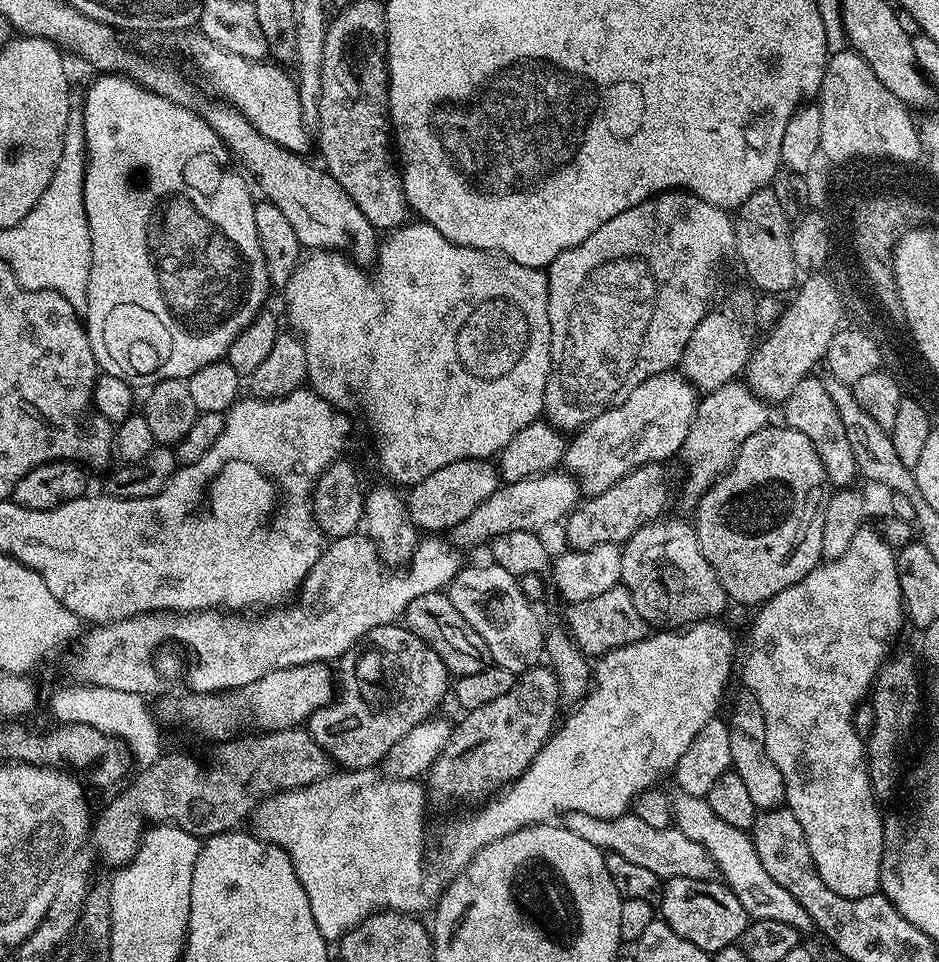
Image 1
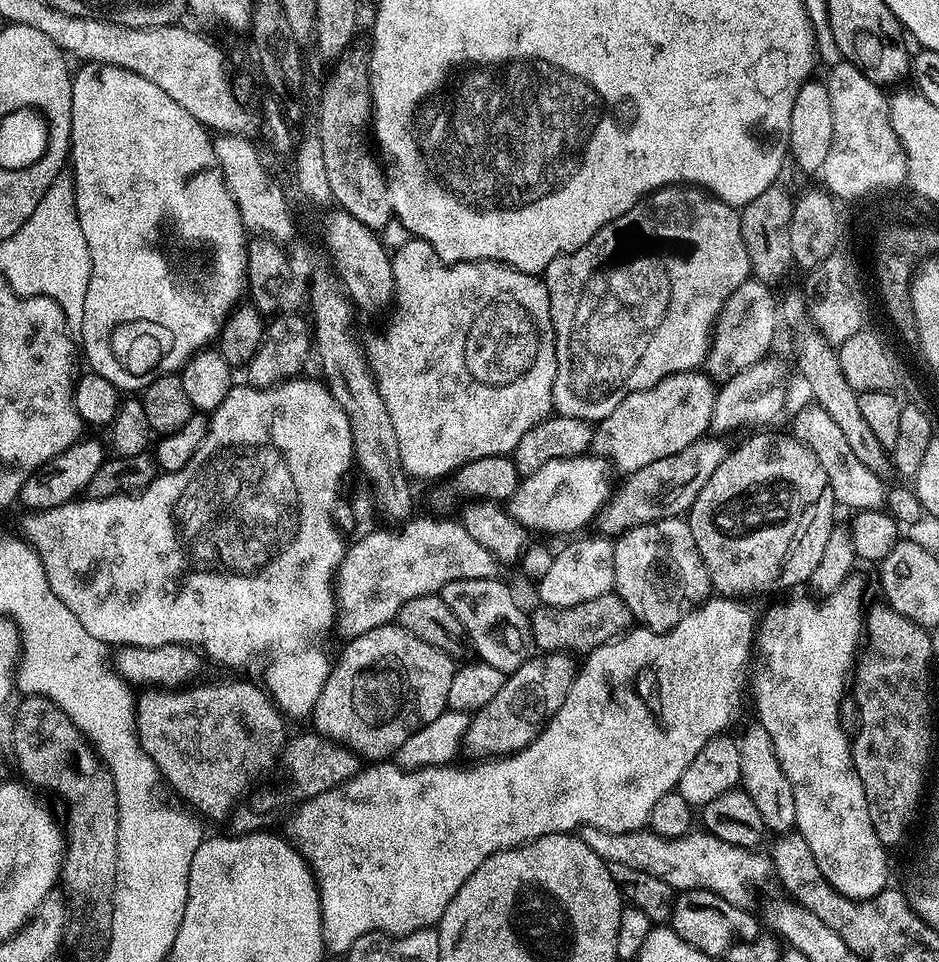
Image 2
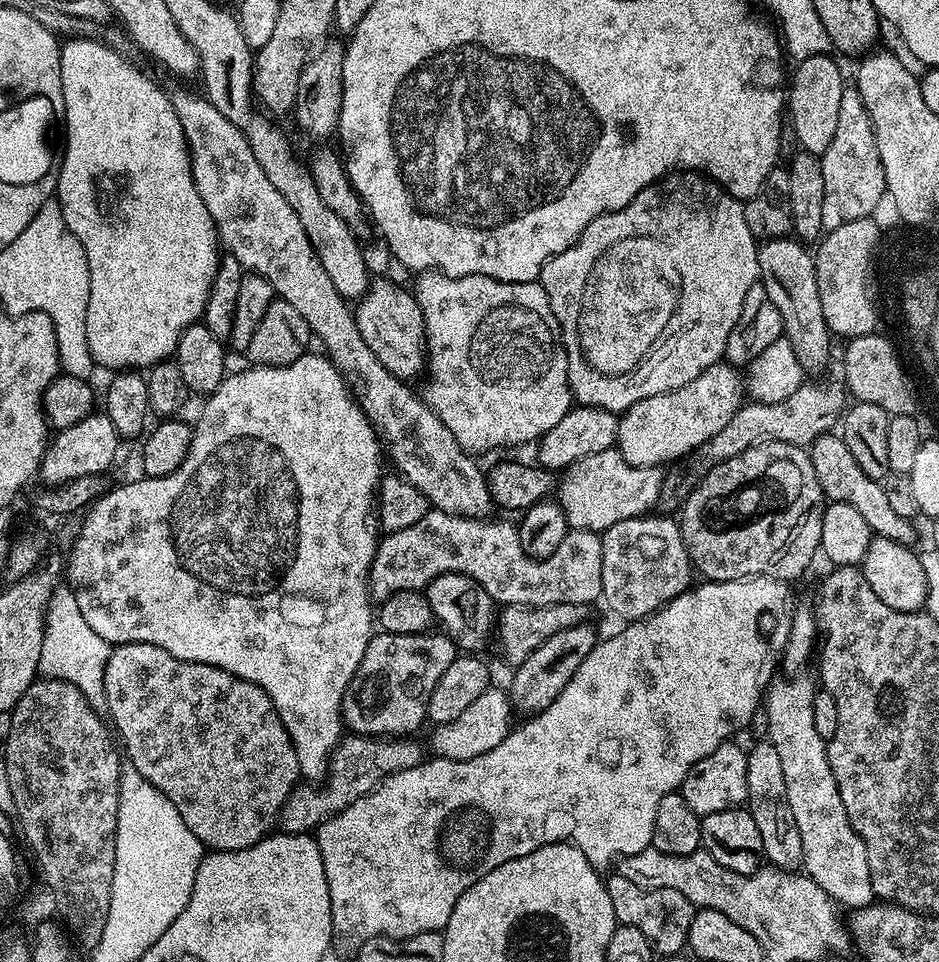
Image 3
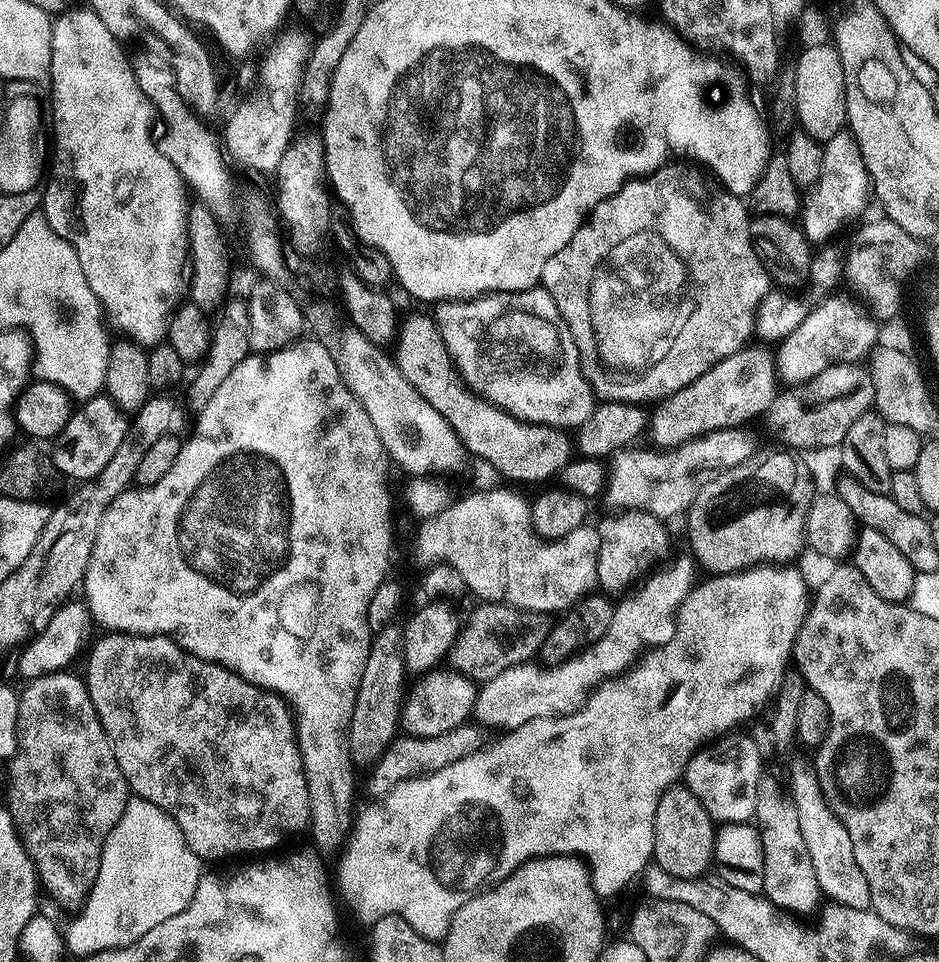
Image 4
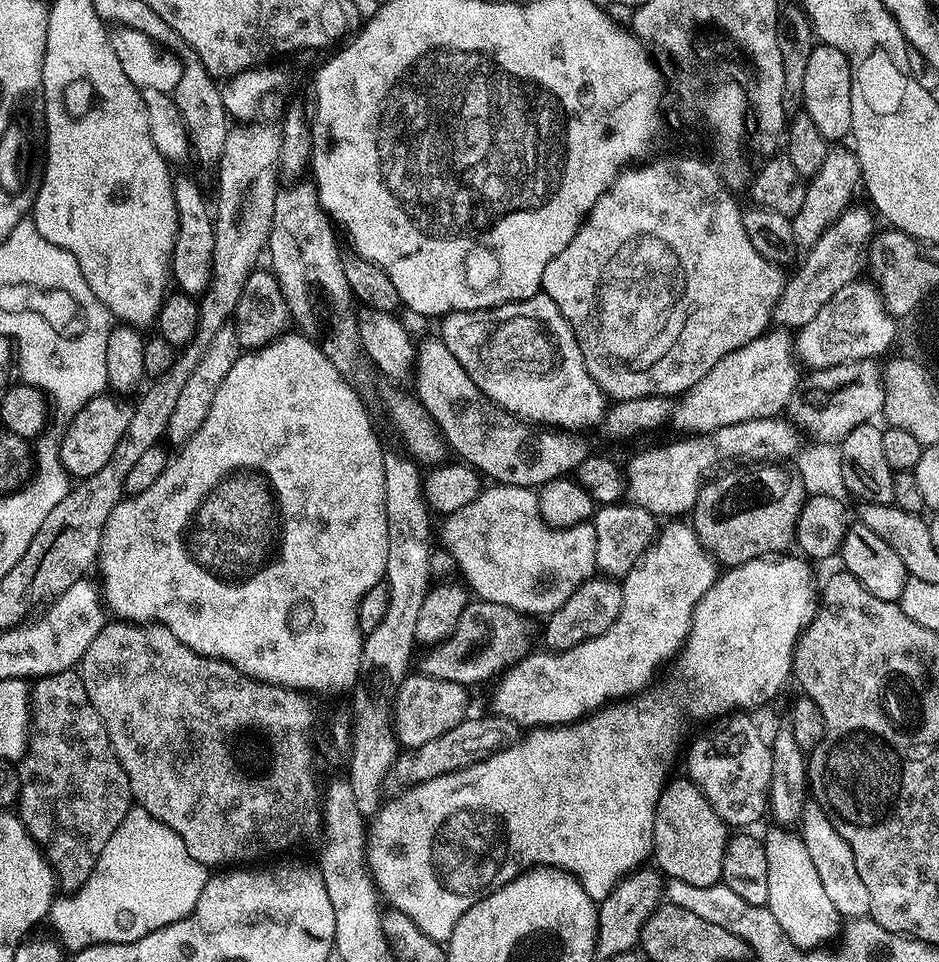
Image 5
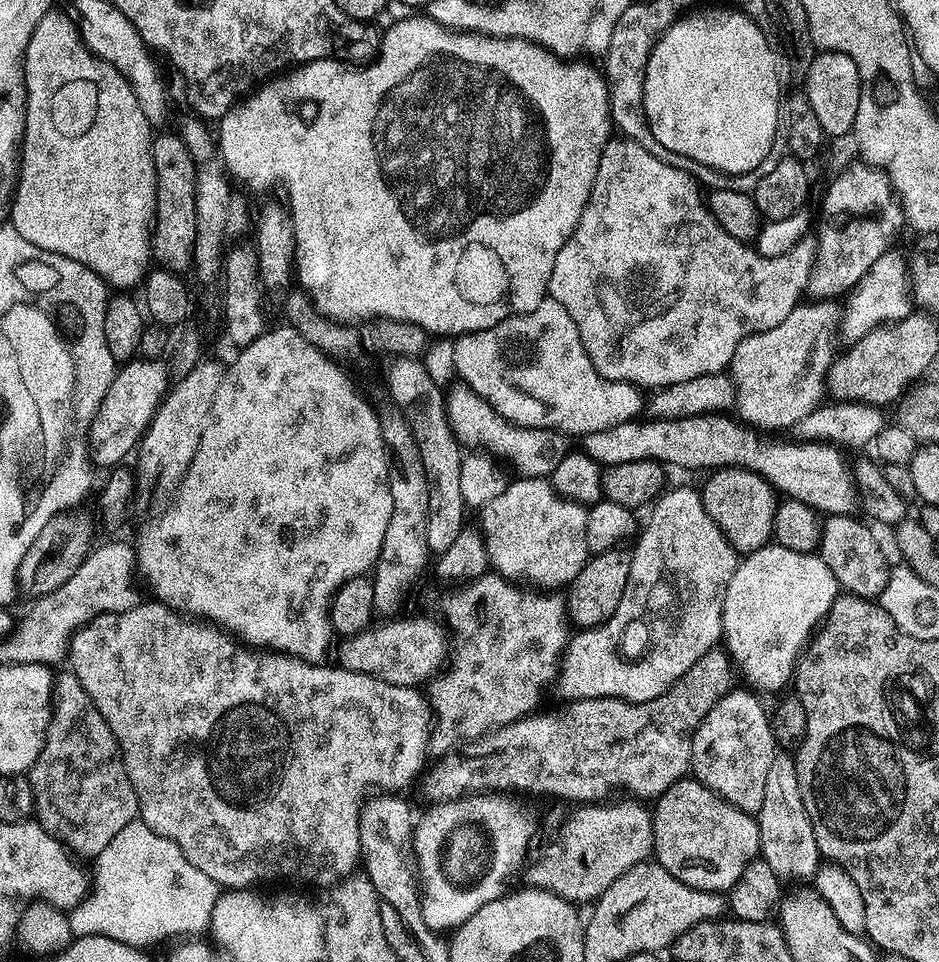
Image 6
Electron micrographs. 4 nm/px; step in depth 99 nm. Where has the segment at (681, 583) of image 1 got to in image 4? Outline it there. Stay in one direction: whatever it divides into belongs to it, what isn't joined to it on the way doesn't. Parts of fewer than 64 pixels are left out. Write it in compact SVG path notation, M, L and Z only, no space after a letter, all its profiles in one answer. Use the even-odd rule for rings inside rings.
M624 510L619 514L608 515L612 516L595 525L600 535L596 582L601 593L624 594L641 578L647 577L659 565L656 563L667 554L668 532L664 529L665 521L661 517L651 516L648 512Z

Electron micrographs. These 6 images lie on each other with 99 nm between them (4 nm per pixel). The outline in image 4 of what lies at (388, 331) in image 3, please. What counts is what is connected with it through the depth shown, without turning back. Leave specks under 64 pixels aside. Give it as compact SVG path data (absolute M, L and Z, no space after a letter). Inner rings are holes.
M408 316L399 321L395 333L394 359L402 378L450 422L454 434L473 457L485 460L496 472L508 480L524 484L527 480L544 480L547 476L559 477L560 471L570 459L570 436L567 431L548 428L544 424L526 424L504 412L497 404L481 400L456 371L452 355L446 350L440 327L435 319L428 316Z

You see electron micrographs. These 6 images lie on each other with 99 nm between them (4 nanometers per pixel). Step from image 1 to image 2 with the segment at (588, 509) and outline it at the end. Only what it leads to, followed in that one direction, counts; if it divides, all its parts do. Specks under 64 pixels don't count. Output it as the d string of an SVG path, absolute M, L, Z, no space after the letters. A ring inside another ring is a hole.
M705 434L690 442L686 450L678 450L678 454L670 454L670 458L658 458L658 462L650 462L650 466L642 466L642 470L627 473L623 477L624 486L621 490L619 487L600 512L599 531L609 538L615 538L634 526L683 517L692 507L694 498L702 494L702 486L710 482L714 470L722 466L729 454L729 445L724 445L720 440L723 439L719 435Z

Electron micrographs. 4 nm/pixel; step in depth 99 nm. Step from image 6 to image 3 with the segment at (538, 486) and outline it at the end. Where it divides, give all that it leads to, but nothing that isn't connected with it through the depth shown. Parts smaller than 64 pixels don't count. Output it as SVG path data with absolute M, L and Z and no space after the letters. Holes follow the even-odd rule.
M429 510L414 526L406 526L406 530L389 532L376 545L374 562L368 575L368 591L373 601L379 602L390 598L390 594L402 590L427 589L428 583L447 572L457 572L469 576L486 594L492 596L497 605L506 604L571 604L595 605L595 600L601 599L602 590L602 542L599 532L569 531L568 536L545 560L535 560L522 550L520 530L515 523L508 520L485 518L471 520L465 516L451 516L445 512Z

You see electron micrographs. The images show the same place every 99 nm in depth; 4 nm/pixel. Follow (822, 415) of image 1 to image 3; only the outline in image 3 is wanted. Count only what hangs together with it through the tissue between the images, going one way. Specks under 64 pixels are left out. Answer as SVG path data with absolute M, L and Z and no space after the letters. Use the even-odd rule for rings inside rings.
M843 435L819 436L810 446L810 455L814 466L814 474L829 501L849 503L850 506L854 506L855 510L862 514L875 535L890 538L890 542L898 542L909 546L915 545L915 527L917 525L913 521L902 518L890 507L883 483L870 479L862 470L862 466L858 466L854 454L850 454L850 446L846 446Z

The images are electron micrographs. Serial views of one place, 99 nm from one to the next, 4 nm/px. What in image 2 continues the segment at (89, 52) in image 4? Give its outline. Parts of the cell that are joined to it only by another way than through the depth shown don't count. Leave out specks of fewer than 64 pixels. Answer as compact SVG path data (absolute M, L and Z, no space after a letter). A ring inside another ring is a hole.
M113 64L79 65L72 77L72 147L70 149L70 175L76 186L76 209L82 234L86 234L86 246L90 250L92 269L90 286L86 290L86 306L82 306L82 322L78 325L78 340L84 343L84 356L88 359L87 367L97 372L106 382L128 394L136 394L156 376L179 373L190 357L201 348L211 345L219 337L223 320L228 312L246 292L246 230L240 221L236 204L224 185L224 180L216 168L216 156L213 154L209 129L198 122L187 110L182 110L170 94L158 90L154 82L146 82L142 74L122 70Z

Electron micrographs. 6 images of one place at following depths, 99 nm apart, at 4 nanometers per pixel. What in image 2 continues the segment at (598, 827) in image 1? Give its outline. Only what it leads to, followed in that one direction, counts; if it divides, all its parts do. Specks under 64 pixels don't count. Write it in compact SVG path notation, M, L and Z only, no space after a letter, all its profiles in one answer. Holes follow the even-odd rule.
M584 828L582 838L607 865L622 862L622 866L634 866L634 870L662 878L673 890L680 892L695 888L710 890L718 894L718 898L726 898L726 902L743 909L752 906L748 904L756 900L756 887L774 872L771 859L765 853L763 856L763 851L730 846L703 830L693 830L682 838L667 840L650 830L602 832L597 828Z

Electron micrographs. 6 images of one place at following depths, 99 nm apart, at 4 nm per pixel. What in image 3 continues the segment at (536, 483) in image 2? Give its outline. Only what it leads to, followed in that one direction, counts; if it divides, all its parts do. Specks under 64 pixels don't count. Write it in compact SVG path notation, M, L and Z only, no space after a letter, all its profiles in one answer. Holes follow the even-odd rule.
M615 446L574 462L563 469L564 477L558 480L558 503L566 514L569 529L602 534L618 522L651 513L659 505L660 491L664 488L666 476L662 473L660 468L639 468L626 462Z

